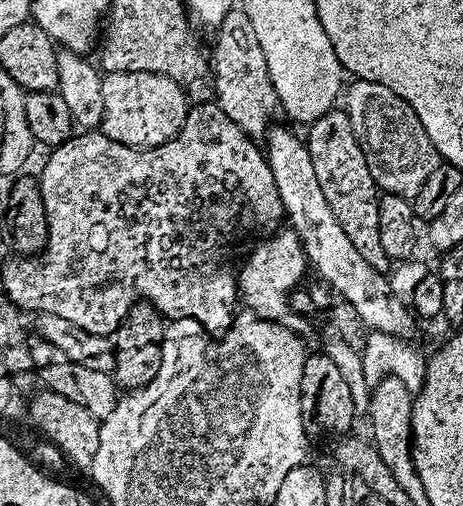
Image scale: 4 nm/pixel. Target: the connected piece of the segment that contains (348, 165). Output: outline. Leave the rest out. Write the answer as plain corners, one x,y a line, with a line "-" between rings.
330,110
312,121
310,128
313,129
307,139
311,168
316,175
317,172
321,175
321,192
327,198
331,214
335,214
339,226
343,226
343,234
351,238
351,242
368,258
375,270
385,272
391,261
381,241
381,196
376,192
377,180
373,177
375,168
351,116
349,121
347,113
337,111

